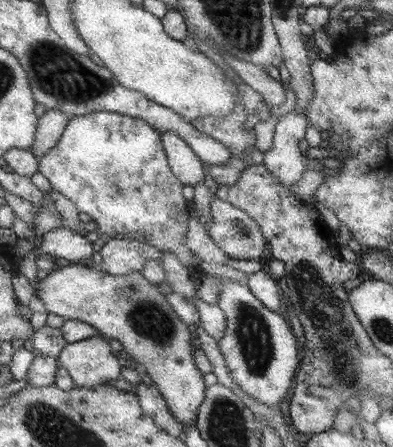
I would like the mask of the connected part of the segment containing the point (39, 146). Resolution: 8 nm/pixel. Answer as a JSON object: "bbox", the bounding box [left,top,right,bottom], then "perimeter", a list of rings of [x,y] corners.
{"bbox":[29,110,69,160],"perimeter":[[[47,110],[39,118],[38,128],[35,131],[34,145],[29,151],[33,152],[38,160],[41,160],[62,139],[68,123],[69,117],[67,117],[65,112],[61,112],[61,110]]]}

